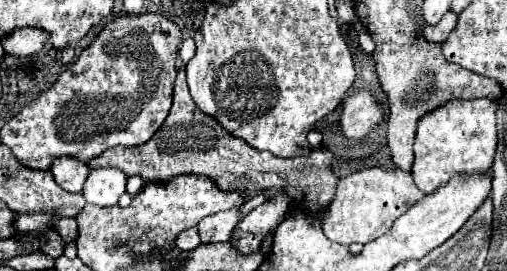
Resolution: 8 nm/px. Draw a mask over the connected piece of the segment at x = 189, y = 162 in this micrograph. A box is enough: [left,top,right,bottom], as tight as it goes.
[87,70,339,212]

